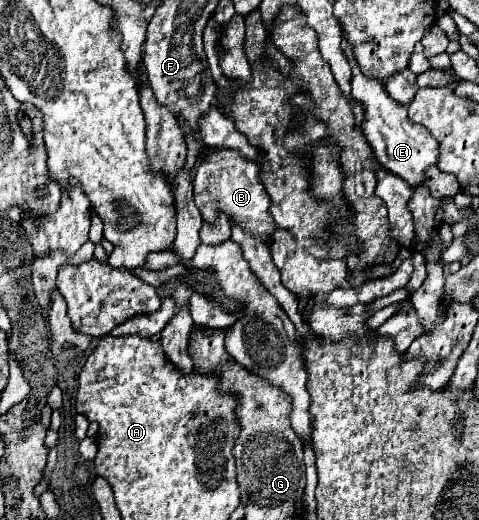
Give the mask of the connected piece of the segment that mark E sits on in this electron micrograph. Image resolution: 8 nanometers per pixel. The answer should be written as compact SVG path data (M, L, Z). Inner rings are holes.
M345 37L341 41L341 47L343 47L343 53L351 65L351 73L353 73L351 75L351 97L357 99L357 103L361 103L361 107L363 107L361 129L367 135L371 147L375 147L375 157L379 161L379 165L385 167L389 173L395 173L401 179L405 179L409 185L423 183L425 169L429 165L437 163L437 153L439 153L437 141L433 141L431 133L425 127L413 123L407 117L407 107L393 101L389 97L389 93L385 93L385 85L381 81L373 81L371 77L361 75L359 65L357 65L355 55L353 55L353 45Z

